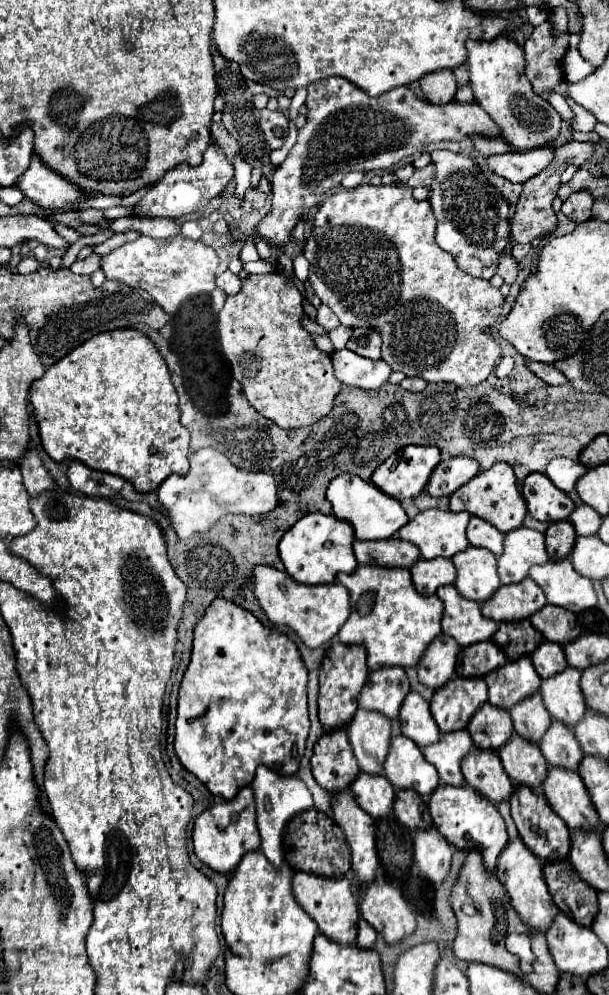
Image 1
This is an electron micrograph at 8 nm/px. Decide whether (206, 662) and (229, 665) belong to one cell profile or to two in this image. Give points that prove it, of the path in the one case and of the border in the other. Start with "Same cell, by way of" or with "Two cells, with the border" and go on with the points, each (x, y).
Same cell, by way of (217, 661)

